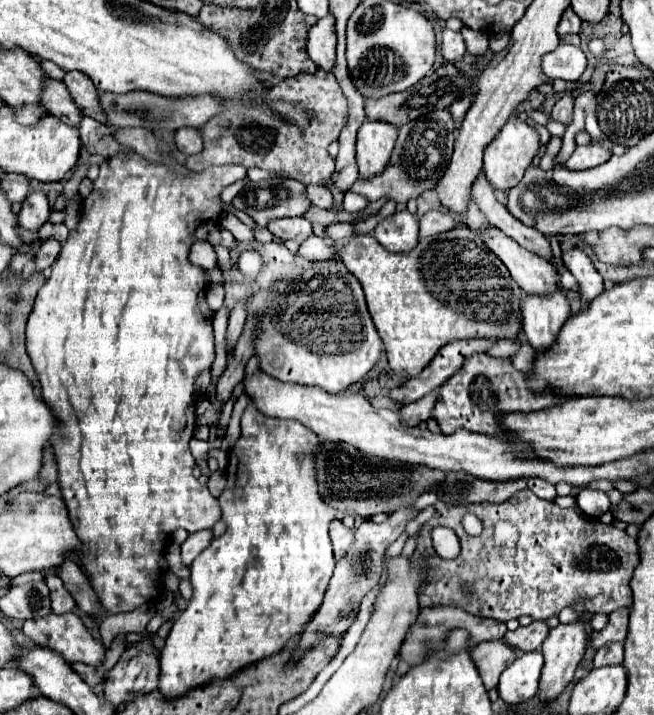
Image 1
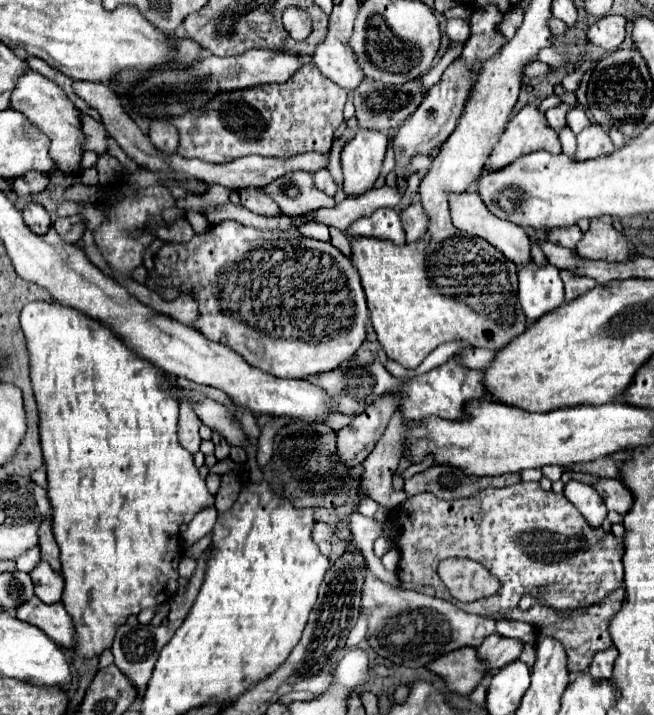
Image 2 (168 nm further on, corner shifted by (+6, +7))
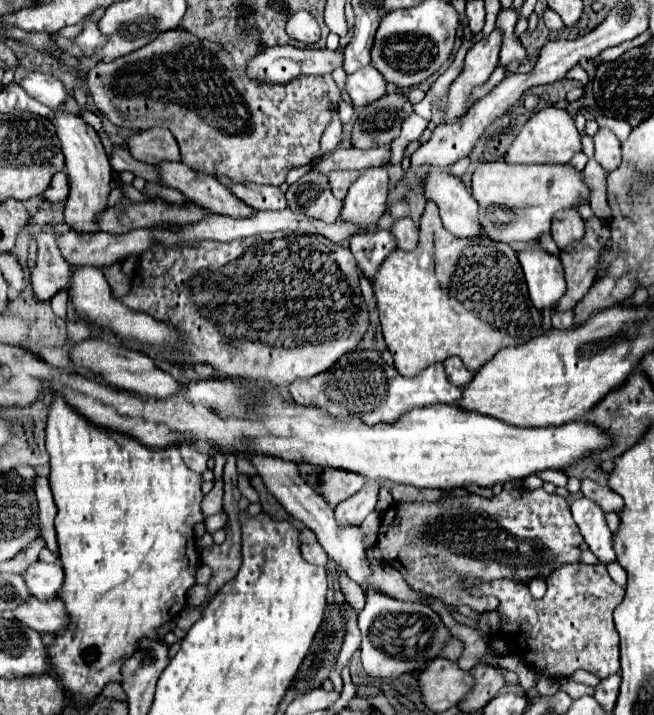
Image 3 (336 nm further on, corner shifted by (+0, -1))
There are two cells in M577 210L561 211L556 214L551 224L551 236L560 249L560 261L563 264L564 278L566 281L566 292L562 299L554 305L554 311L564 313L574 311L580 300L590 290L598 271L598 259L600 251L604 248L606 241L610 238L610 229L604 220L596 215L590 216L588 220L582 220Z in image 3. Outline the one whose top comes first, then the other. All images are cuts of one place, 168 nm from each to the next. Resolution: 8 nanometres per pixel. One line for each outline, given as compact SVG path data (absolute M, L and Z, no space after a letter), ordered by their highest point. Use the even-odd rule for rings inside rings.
M577 210L561 211L551 224L551 236L559 249L577 243L584 236L584 221Z
M596 215L590 216L584 221L584 236L577 243L569 243L565 248L560 249L560 261L563 264L564 278L566 281L566 292L562 299L558 300L557 305L554 305L554 311L564 313L574 311L580 300L586 296L590 290L598 271L598 259L600 251L604 248L606 241L610 238L610 229L604 220L597 218Z

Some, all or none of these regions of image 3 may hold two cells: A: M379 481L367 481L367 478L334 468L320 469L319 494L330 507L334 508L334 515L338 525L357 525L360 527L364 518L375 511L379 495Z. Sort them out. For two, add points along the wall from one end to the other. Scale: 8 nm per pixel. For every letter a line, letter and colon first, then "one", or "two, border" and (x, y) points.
A: two, border (367, 481), (358, 491), (342, 499), (333, 507)

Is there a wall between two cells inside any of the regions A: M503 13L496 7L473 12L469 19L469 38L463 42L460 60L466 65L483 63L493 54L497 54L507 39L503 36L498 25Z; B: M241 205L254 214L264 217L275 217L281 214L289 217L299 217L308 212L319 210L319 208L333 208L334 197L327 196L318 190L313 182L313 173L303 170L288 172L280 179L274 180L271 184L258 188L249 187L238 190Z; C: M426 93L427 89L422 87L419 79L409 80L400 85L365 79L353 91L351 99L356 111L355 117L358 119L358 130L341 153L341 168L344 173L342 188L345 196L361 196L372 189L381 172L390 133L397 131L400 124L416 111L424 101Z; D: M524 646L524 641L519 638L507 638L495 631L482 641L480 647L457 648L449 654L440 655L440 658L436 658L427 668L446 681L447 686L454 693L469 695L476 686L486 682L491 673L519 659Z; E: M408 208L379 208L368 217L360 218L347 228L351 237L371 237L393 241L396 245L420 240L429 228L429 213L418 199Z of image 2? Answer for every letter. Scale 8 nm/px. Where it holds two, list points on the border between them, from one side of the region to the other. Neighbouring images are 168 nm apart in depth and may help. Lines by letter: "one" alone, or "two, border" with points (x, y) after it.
A: one
B: two, border (258, 190), (265, 192), (275, 202), (281, 213)
C: two, border (358, 127), (375, 129), (389, 134)
D: two, border (477, 647), (477, 654), (487, 664), (487, 669), (490, 673)
E: two, border (400, 208), (399, 218), (407, 242)

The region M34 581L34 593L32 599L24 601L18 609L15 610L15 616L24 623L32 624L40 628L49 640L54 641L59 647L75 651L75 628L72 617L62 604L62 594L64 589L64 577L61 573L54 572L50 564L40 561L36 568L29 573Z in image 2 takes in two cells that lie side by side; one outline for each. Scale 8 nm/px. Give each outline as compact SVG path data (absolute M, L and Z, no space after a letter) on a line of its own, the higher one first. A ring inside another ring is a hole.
M40 561L29 575L34 581L34 593L40 601L56 604L62 600L64 577L54 572L50 564Z
M34 595L15 610L15 616L24 623L40 628L59 647L75 651L74 624L62 601L46 604Z

